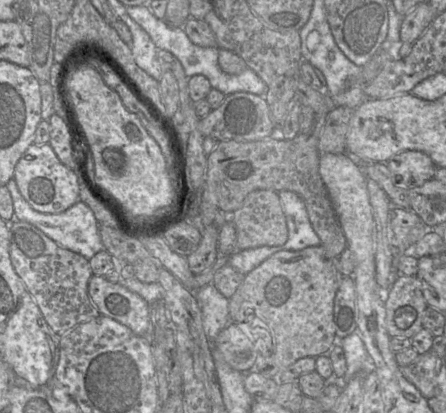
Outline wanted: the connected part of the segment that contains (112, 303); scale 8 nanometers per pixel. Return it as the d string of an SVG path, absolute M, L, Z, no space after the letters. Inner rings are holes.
M98 275L91 276L87 291L100 315L127 326L138 336L147 335L149 304L140 295Z

